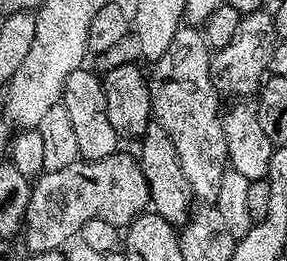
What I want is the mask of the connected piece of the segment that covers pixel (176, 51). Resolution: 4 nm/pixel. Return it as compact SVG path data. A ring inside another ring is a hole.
M183 25L176 31L176 35L172 38L166 52L154 60L154 63L150 66L152 69L149 69L147 75L154 122L171 137L179 165L183 167L183 174L187 176L187 185L191 185L194 200L201 205L216 204L219 197L219 184L222 183L225 176L229 158L227 141L221 124L223 117L221 108L219 109L221 95L215 89L214 82L211 81L210 58L211 49L204 34L194 26Z

